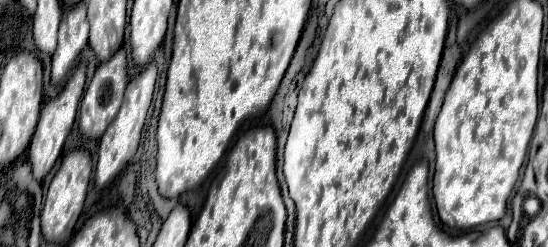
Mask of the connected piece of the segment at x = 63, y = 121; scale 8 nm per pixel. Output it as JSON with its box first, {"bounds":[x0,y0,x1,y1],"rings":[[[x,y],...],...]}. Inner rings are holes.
{"bounds":[28,61,86,181],"rings":[[[80,61],[78,67],[74,69],[72,77],[68,79],[68,83],[64,85],[64,89],[60,91],[58,97],[54,97],[52,101],[44,103],[42,107],[42,113],[40,113],[40,121],[38,121],[38,127],[36,127],[36,133],[30,141],[30,147],[28,147],[28,157],[30,157],[30,163],[32,163],[32,173],[34,173],[34,179],[36,181],[42,181],[46,177],[46,173],[54,167],[56,159],[60,157],[62,153],[62,145],[72,129],[72,123],[76,119],[76,109],[78,109],[78,103],[80,103],[80,97],[84,93],[84,85],[86,85],[86,61]]]}

